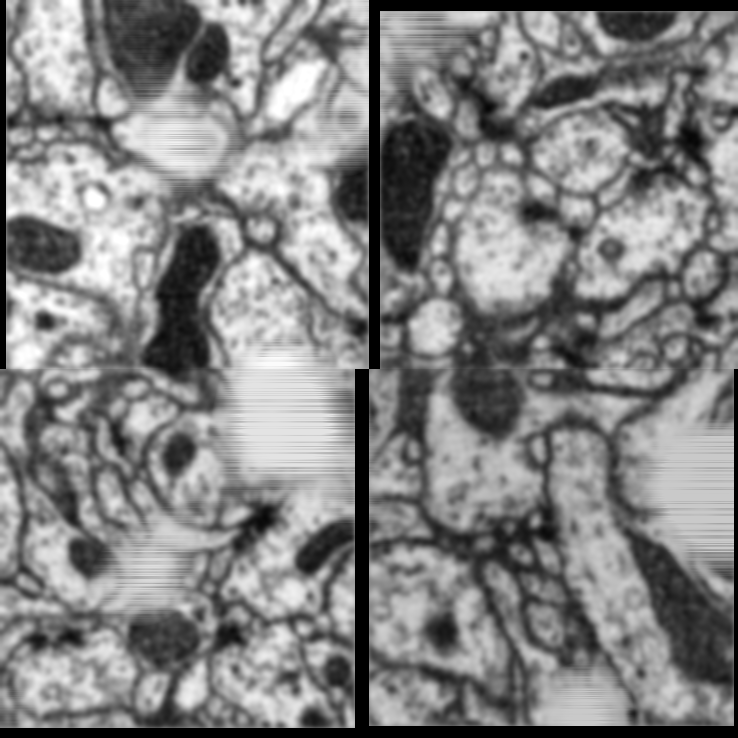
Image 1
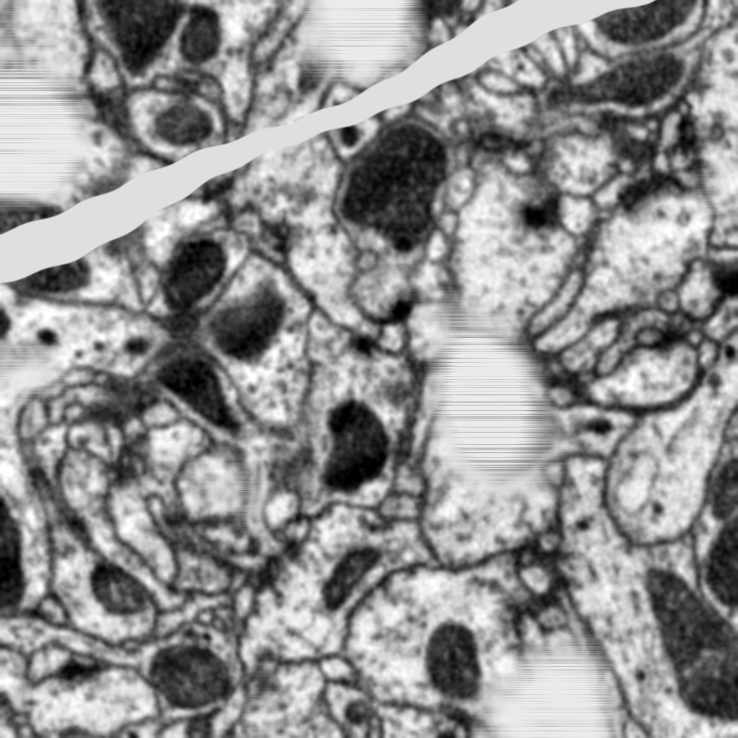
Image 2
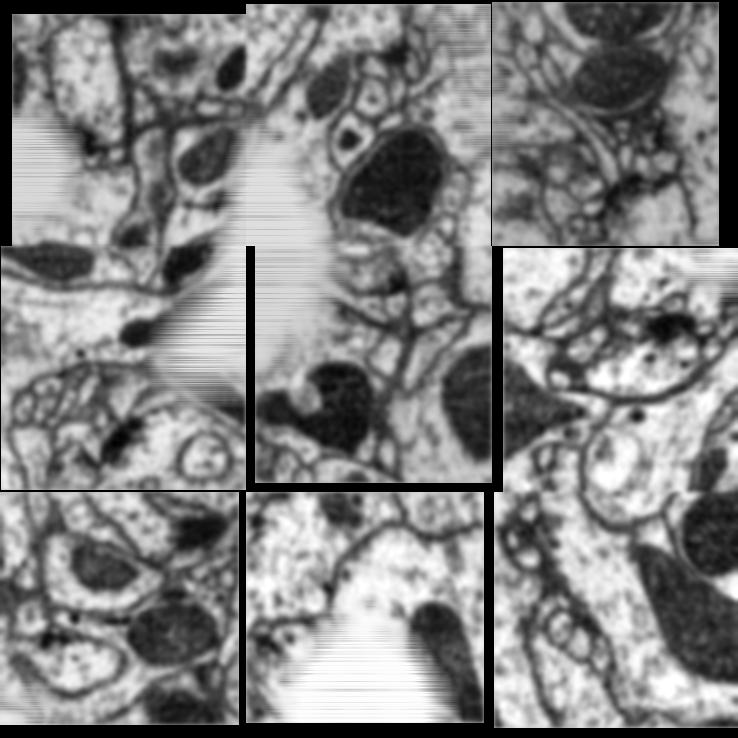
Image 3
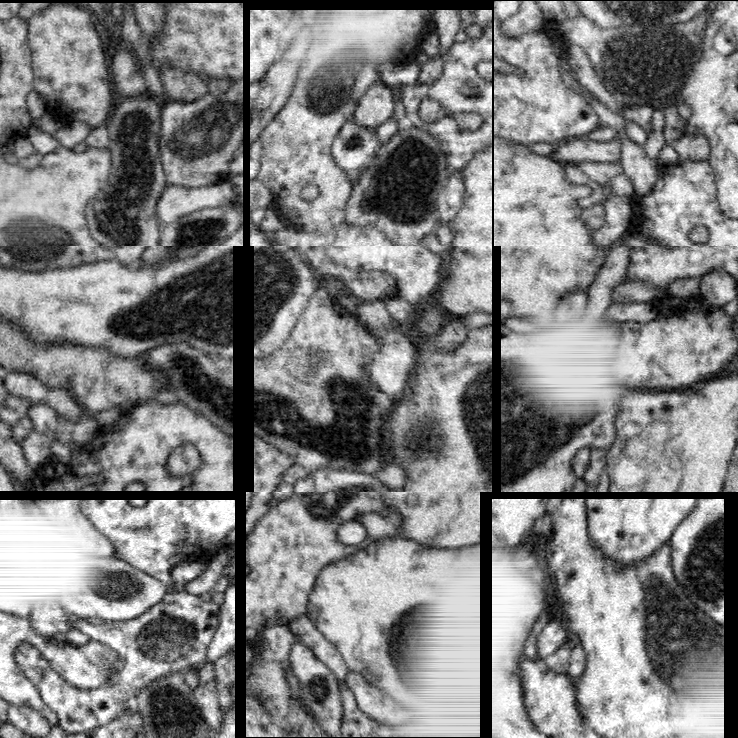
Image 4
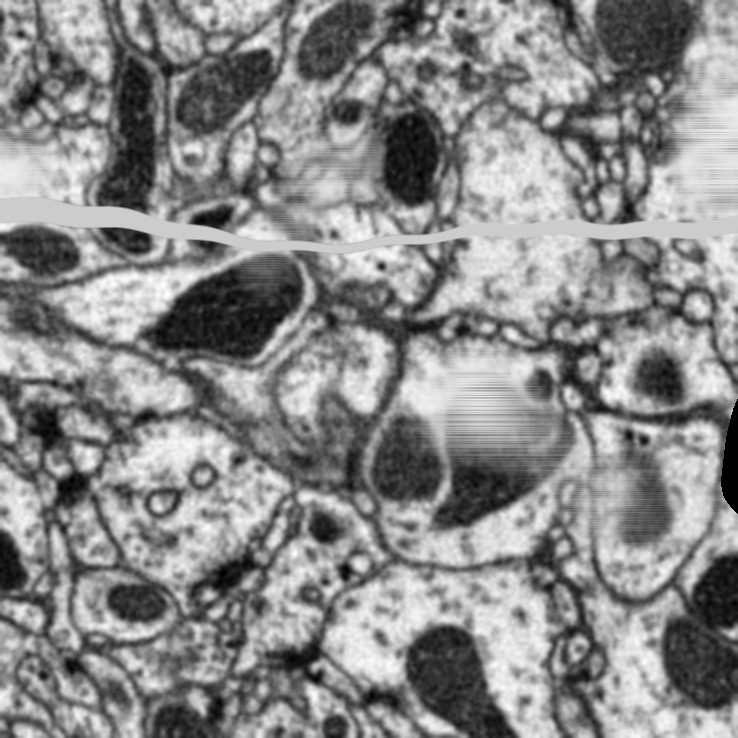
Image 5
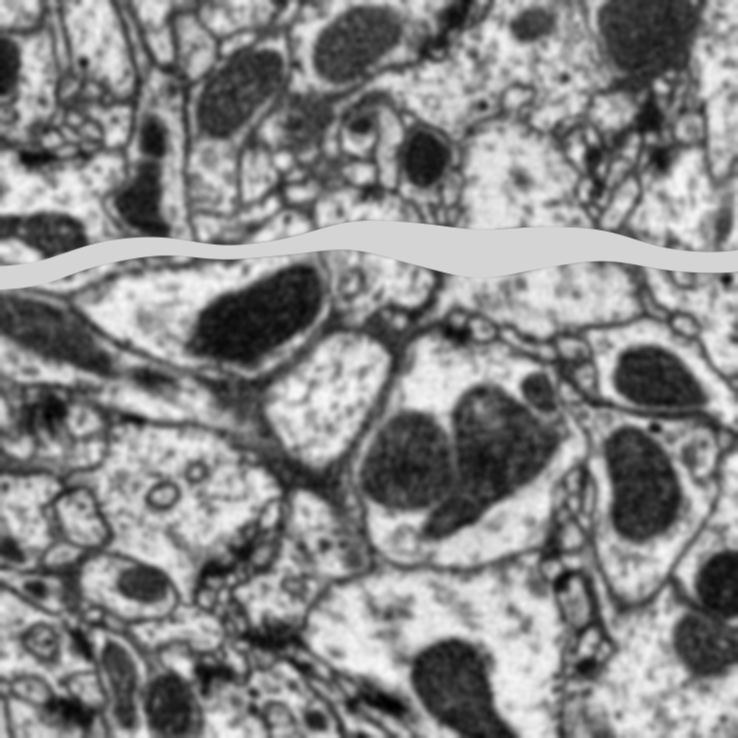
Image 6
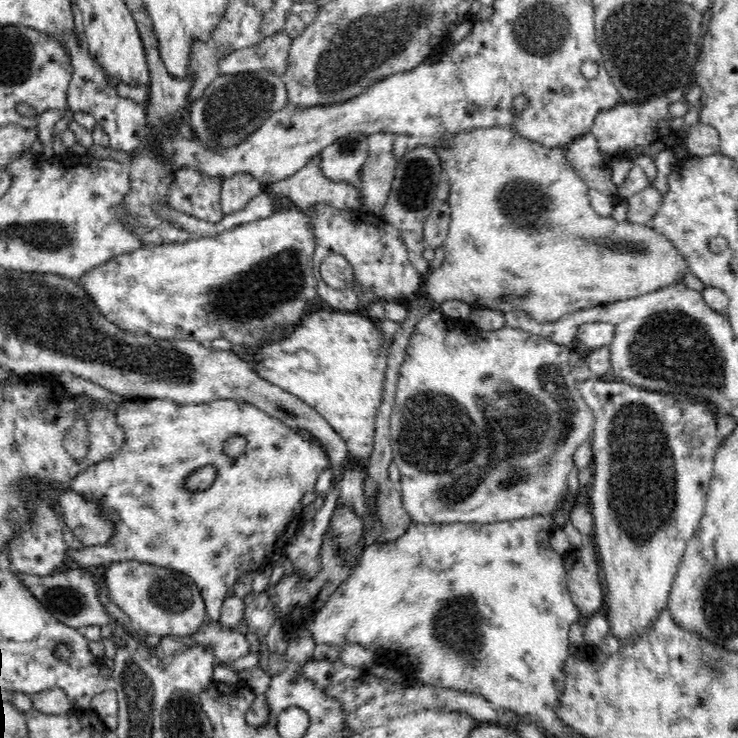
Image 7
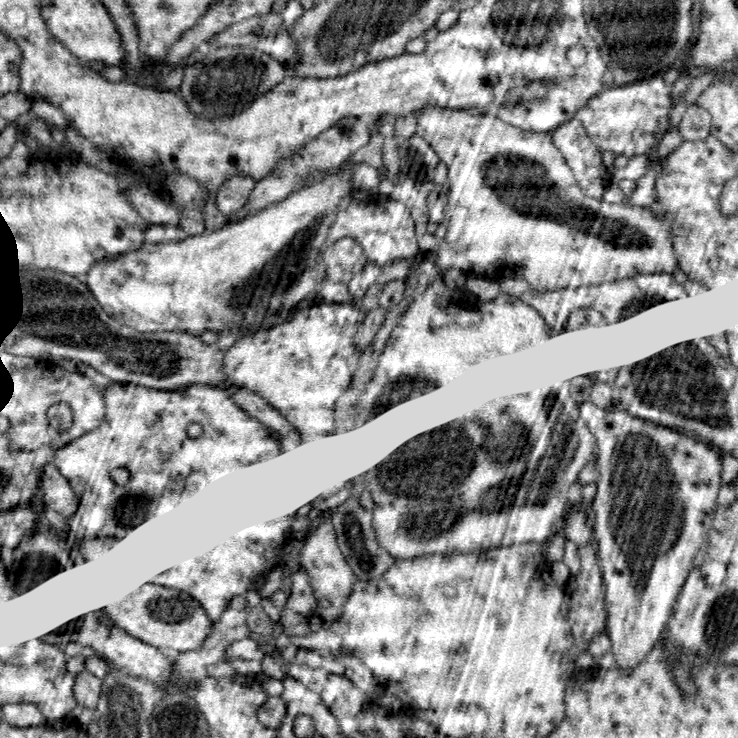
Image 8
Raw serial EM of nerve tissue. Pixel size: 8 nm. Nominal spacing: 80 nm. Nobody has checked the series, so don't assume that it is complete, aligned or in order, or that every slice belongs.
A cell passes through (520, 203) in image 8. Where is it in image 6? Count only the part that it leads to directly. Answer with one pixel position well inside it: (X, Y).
(520, 222)

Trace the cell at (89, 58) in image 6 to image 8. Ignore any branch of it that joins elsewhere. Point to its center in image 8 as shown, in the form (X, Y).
(74, 15)

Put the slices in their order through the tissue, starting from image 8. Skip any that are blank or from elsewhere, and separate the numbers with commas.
8, 7, 6, 5, 4, 3, 2, 1

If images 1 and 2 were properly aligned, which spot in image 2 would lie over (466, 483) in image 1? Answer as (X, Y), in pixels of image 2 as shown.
(476, 508)

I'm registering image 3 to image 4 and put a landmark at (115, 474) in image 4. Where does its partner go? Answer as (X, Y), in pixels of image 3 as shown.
(135, 469)

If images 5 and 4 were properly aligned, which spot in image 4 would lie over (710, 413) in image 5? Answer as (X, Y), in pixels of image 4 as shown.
(728, 386)

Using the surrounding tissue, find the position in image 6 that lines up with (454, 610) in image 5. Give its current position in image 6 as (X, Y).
(461, 618)

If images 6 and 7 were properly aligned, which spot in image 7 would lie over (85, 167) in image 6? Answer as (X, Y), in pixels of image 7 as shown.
(91, 166)

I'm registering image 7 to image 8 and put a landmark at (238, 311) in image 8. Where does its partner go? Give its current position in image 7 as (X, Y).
(246, 311)

